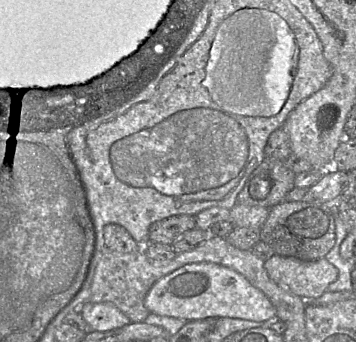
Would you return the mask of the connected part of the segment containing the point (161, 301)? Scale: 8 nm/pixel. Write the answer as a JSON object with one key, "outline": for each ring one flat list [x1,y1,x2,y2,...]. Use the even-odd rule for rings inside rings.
{"outline":[[211,262,188,264,163,276,148,291,144,305,150,313,186,321,230,317,264,322,277,317,273,303,248,279,233,269]]}

